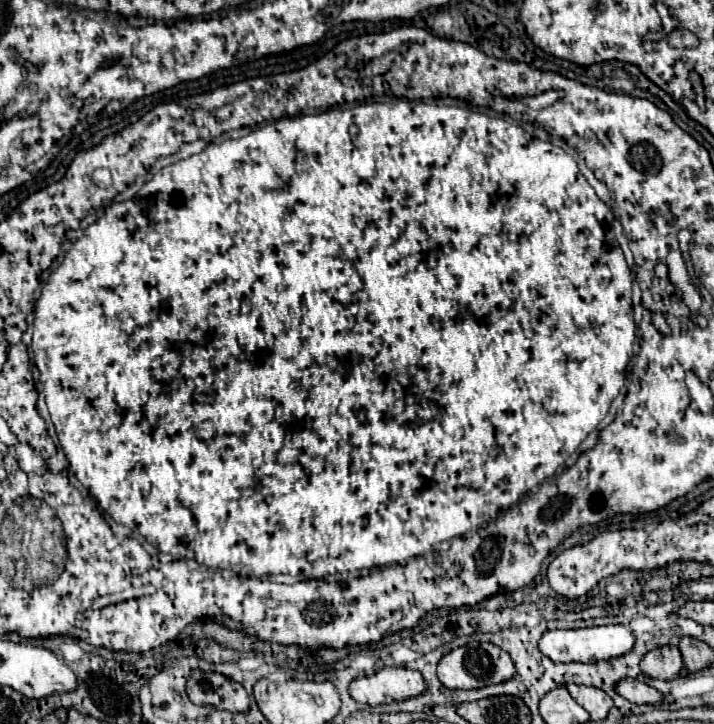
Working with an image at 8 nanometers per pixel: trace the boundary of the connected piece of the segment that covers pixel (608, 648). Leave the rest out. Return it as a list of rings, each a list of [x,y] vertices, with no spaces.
[[[594,626],[594,628],[582,628],[582,630],[552,630],[546,632],[540,640],[540,652],[546,654],[554,662],[602,662],[618,658],[620,654],[630,654],[632,646],[636,644],[636,638],[630,628],[626,626]]]

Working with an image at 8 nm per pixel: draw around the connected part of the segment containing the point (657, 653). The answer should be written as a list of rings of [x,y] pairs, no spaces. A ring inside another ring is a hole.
[[[662,646],[648,652],[640,664],[642,672],[650,678],[674,680],[682,670],[682,654],[676,646]]]

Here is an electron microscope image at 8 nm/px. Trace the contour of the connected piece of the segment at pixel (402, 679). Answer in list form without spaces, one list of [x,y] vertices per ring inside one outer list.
[[[382,668],[374,676],[364,676],[350,684],[350,696],[368,706],[416,698],[424,690],[428,690],[424,676],[406,668]]]

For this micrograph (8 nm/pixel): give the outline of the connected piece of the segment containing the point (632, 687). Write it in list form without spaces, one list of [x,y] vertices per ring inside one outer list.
[[[630,678],[618,682],[616,692],[622,698],[626,698],[626,700],[638,704],[638,706],[640,704],[662,704],[664,702],[664,696],[656,688],[652,688],[644,682],[638,682],[638,680],[630,680]]]

